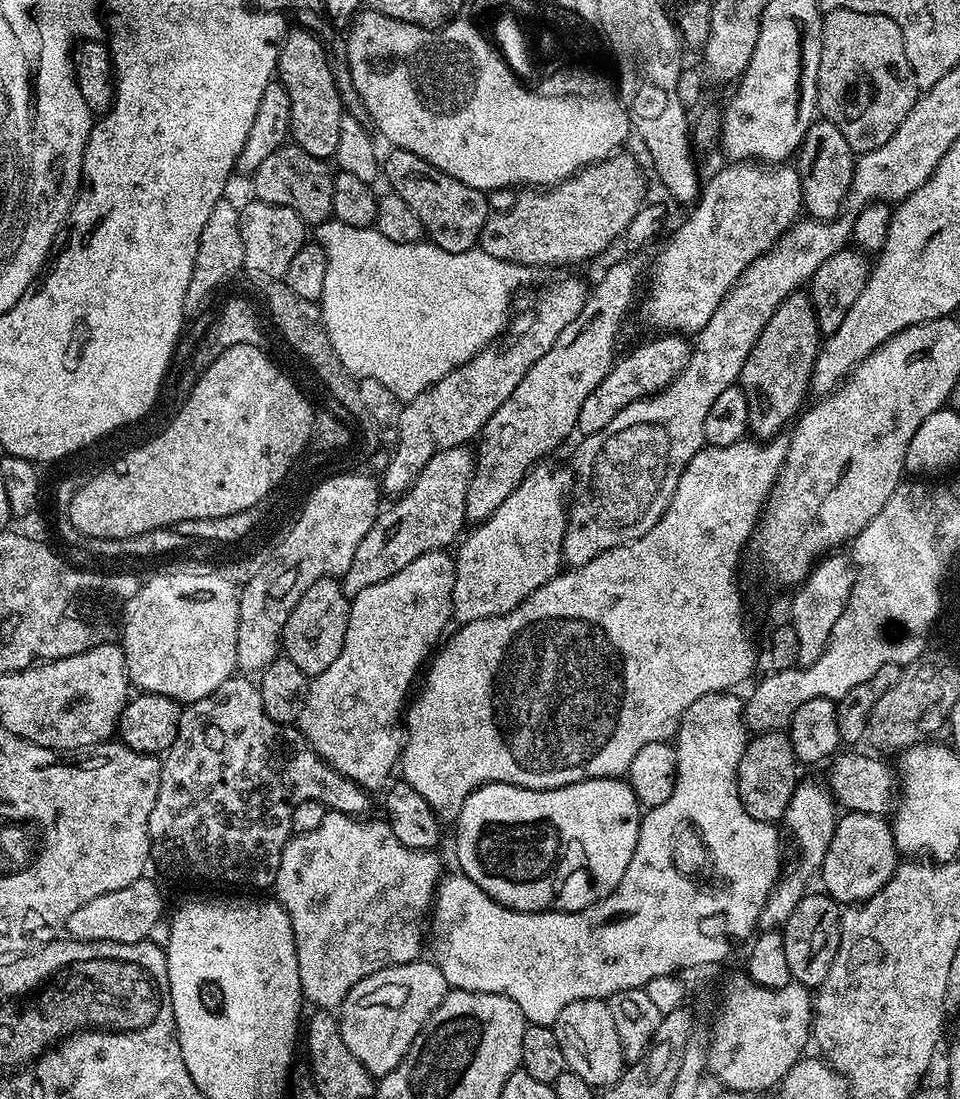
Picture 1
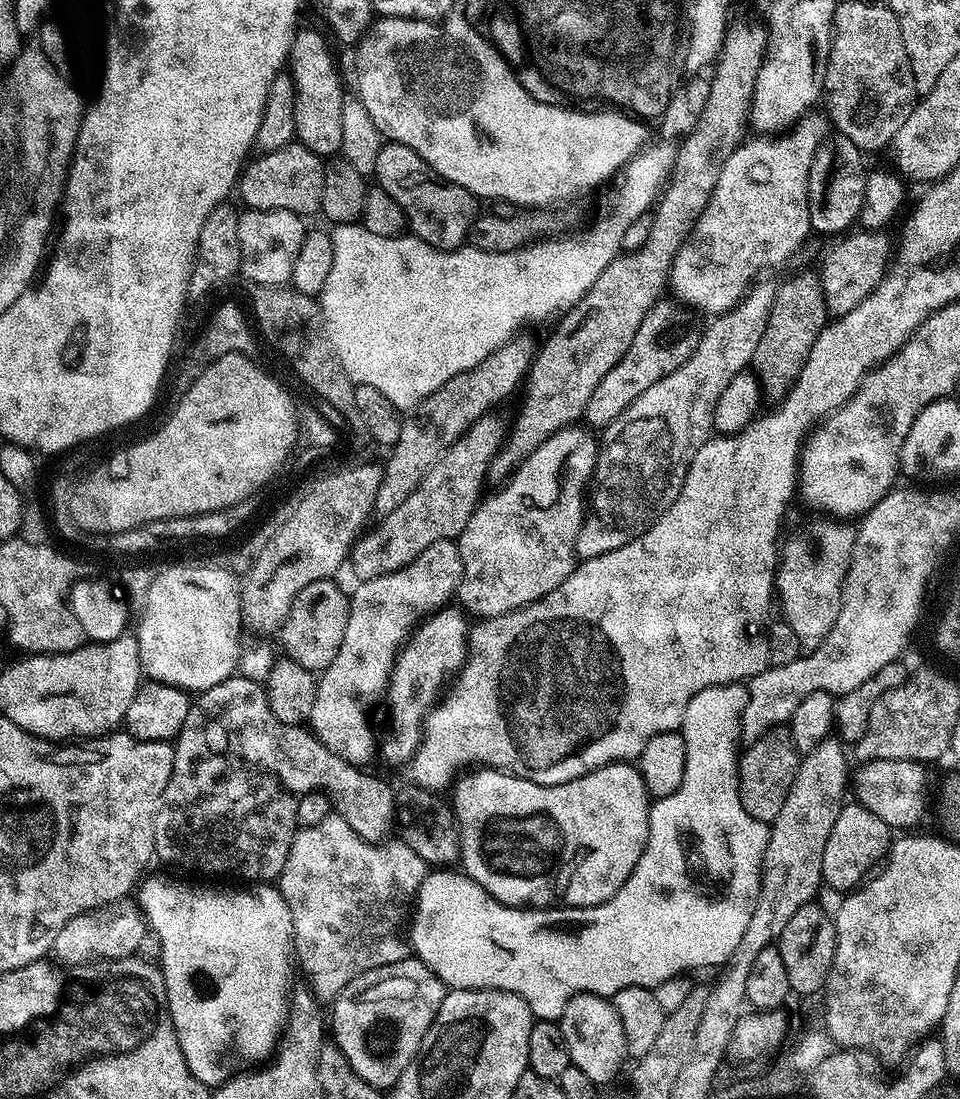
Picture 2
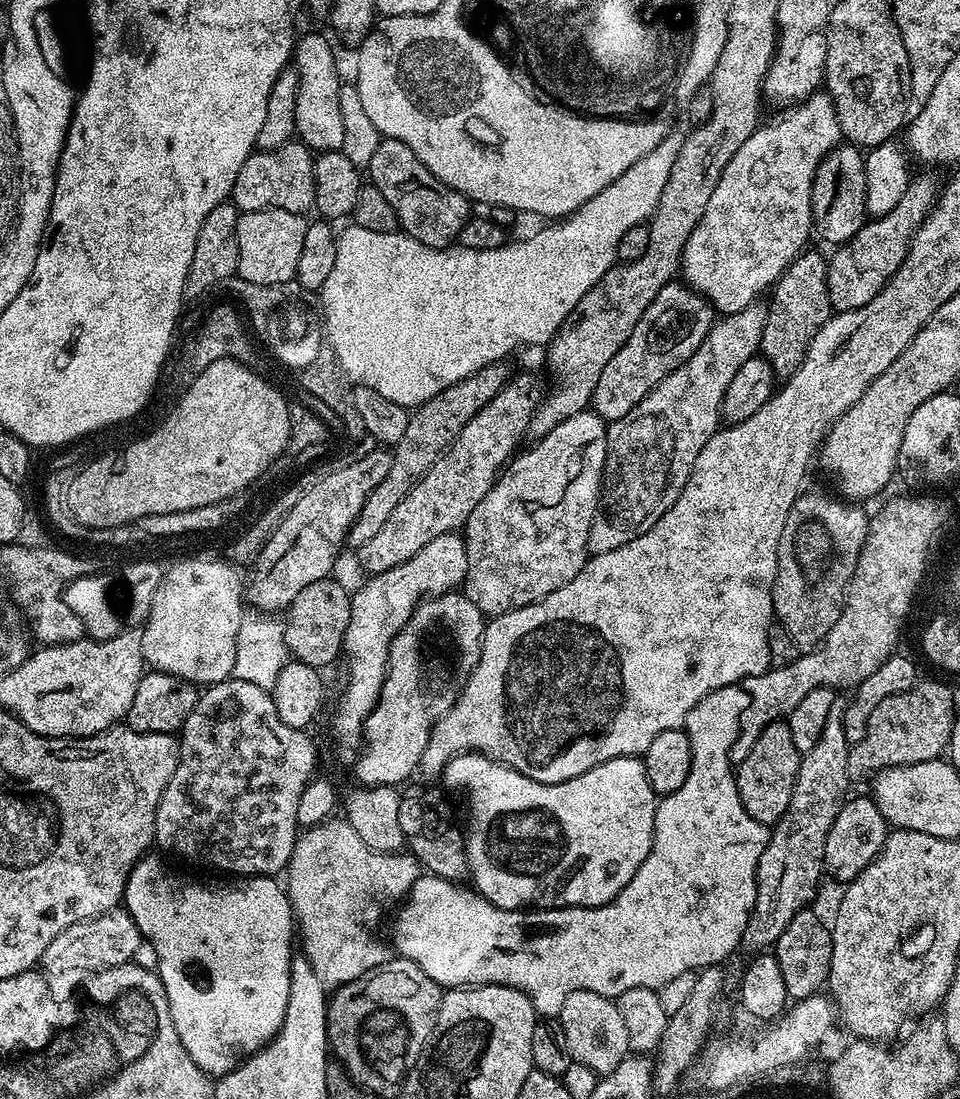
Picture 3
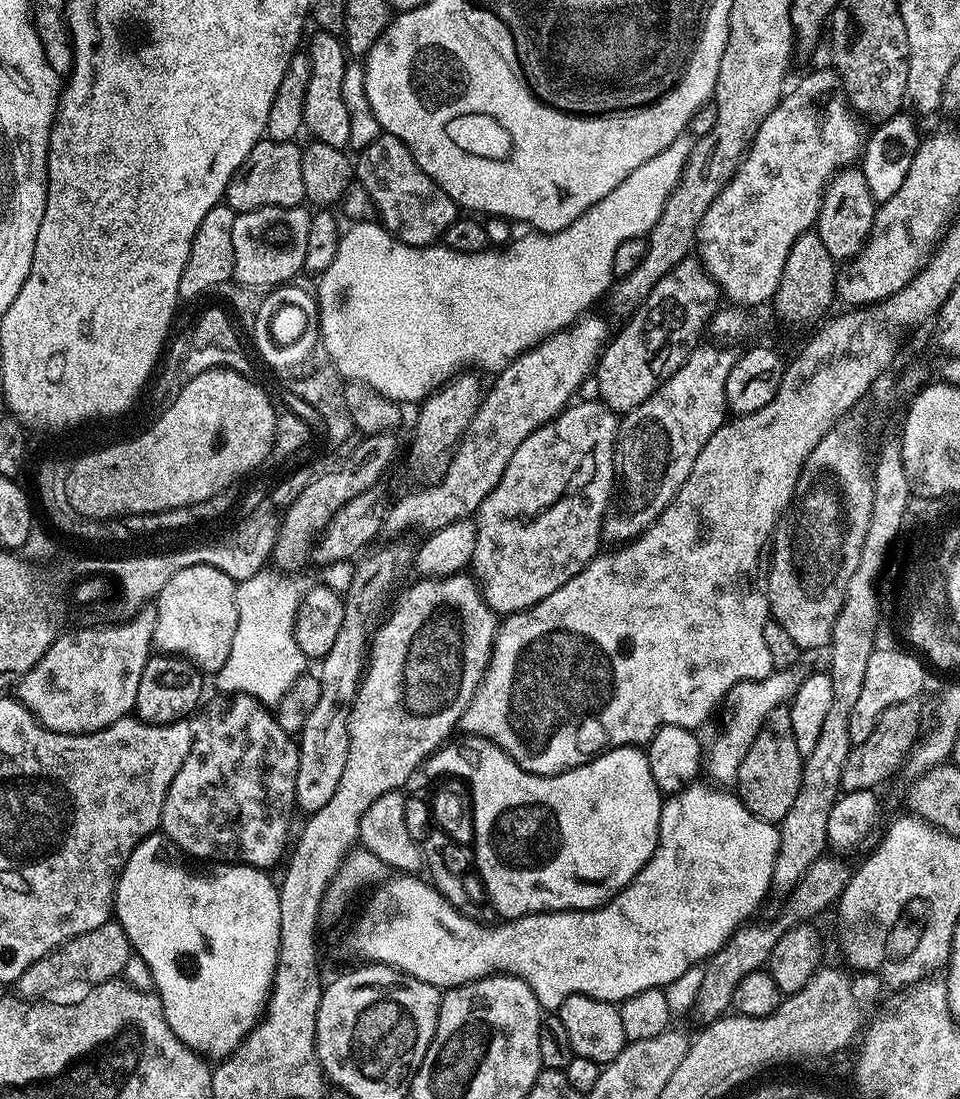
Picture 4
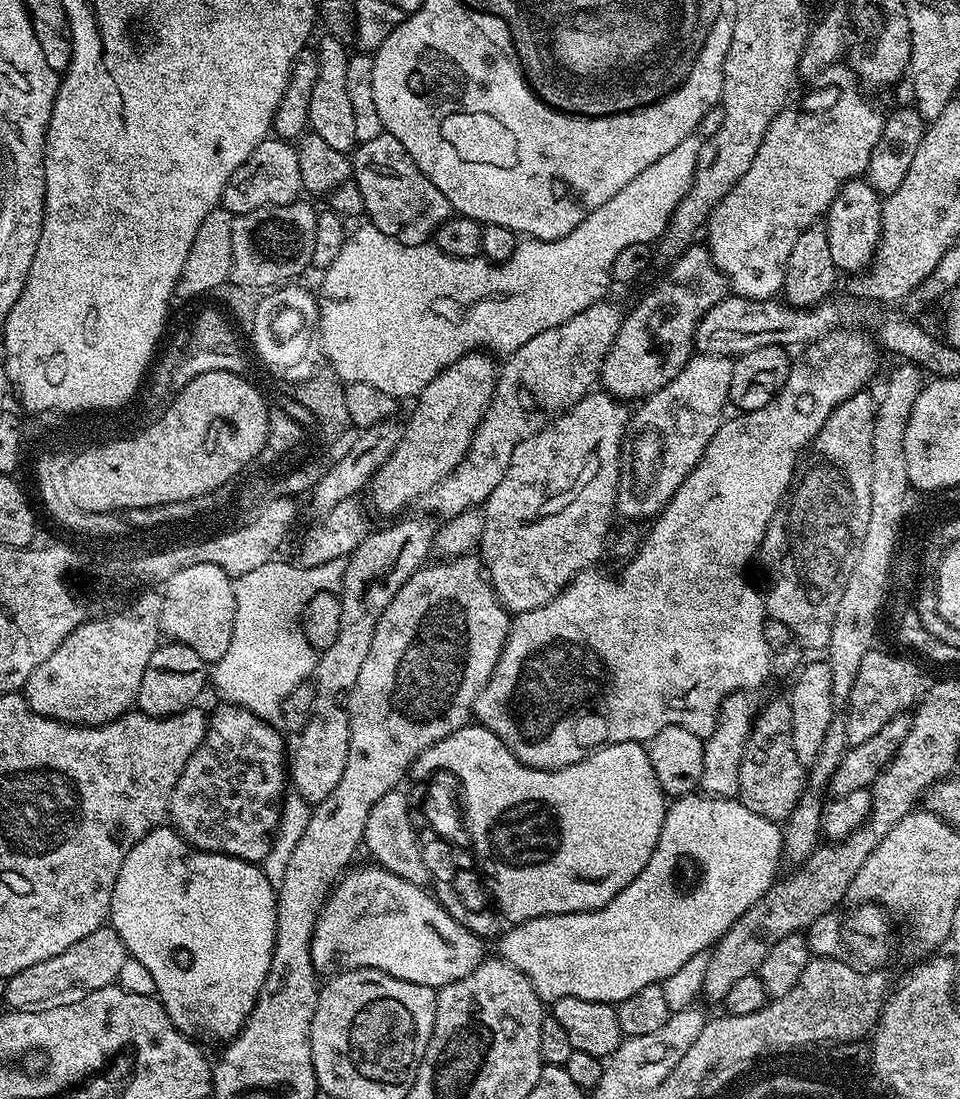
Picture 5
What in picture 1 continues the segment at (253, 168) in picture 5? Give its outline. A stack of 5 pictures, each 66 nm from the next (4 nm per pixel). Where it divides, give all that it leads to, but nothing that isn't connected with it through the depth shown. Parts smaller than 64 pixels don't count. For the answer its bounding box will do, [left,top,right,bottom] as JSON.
[251,142,334,226]

